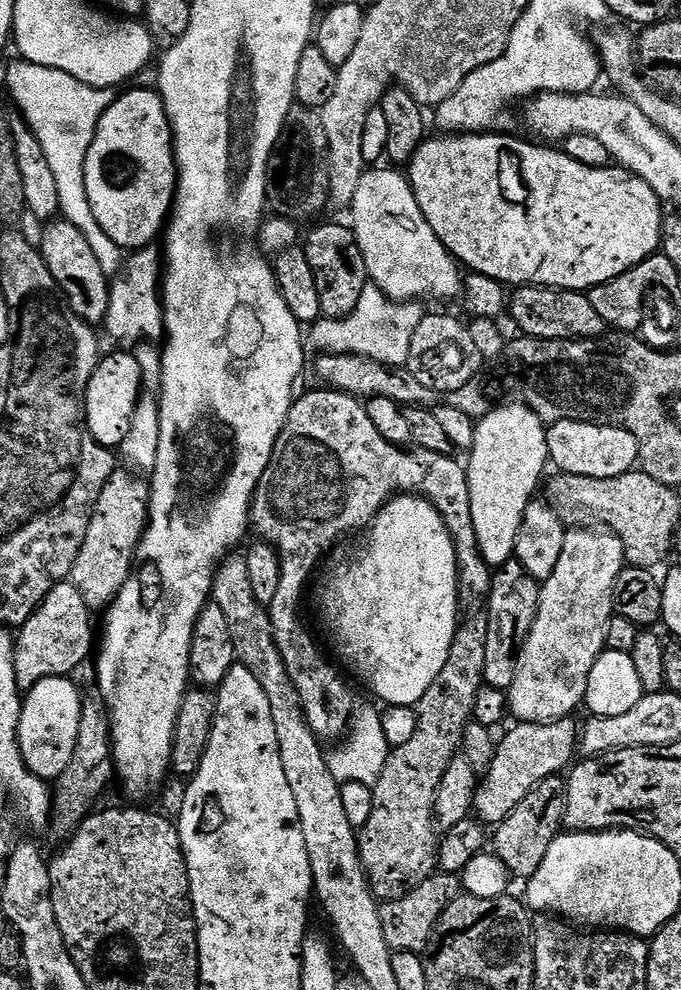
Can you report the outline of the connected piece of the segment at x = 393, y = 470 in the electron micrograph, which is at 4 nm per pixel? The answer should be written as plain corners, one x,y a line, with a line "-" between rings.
323,391
308,392
301,400
299,397
293,403
286,426
275,443
276,452
271,455
252,498
250,524
254,532
260,535
257,537
261,541
275,546
279,551
282,582
278,582
278,594
274,594
274,602
267,605
268,617
274,626
274,642
298,690
298,698
304,707
308,725
315,736
319,736
321,741
328,742
338,739
348,728
348,719
352,716
352,692
348,689
347,682
340,677
341,669
327,655
324,657
320,653
315,638
300,621
300,603
304,600
304,591
307,588
309,591
314,573
321,567
322,561
331,553
337,541
349,534
367,529
372,519
383,510
384,505
393,496
411,494
429,500
444,519
444,525
448,528
456,551
458,604
463,611
465,608
465,613
475,613
487,605
488,595
492,589
493,569
486,562
486,558
482,558
478,534
474,534
467,467
461,461
459,464
455,455
434,454
434,450
422,450
417,447
409,450
407,447
386,442
386,438
378,434
374,422
370,422
367,407
357,397
350,396
347,392

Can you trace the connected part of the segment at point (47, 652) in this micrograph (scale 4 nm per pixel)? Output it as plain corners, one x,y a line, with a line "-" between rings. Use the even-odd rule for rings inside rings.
71,582
55,584
31,618
15,633
14,674
17,688
30,690
46,678
71,677
71,672
87,658
88,651
91,648
93,651
92,616
86,602
82,602
82,594
78,594

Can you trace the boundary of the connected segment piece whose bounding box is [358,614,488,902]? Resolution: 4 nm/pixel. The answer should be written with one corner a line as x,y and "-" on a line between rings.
472,614
467,617
468,621
461,623
457,627
454,634
454,642
450,646
450,654
446,658
446,666
442,666
442,674
438,674
438,678
434,678
434,686
430,686
430,690
426,690
426,694
422,694
422,698
414,709
416,711
416,729
410,737
410,742
405,745
398,745
397,748
391,749
385,756
383,764
379,765
378,772
380,777
377,778
376,784
371,785
372,797
374,798
374,810
370,814
370,822
366,822
364,828
359,829
358,839
360,841
360,861
364,864
364,872
368,876
368,885
372,887
373,894
376,895
377,901
397,900
406,894
410,894
410,890
418,890
418,886
422,886
422,882
426,882
426,878
430,878
437,871
438,865
436,855
440,842
438,839
438,829
436,827
436,811
434,811
434,802
438,794
438,782
442,782
442,774
446,774
446,766
450,766
450,762
461,751
464,743
464,728
472,720
472,711
474,710
474,698
478,698
478,690
484,683
484,671
486,670
486,634
488,633
488,617
484,614

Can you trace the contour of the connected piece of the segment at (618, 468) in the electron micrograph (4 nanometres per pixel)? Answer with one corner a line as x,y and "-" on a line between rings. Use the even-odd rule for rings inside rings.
563,420
548,428
548,458
553,465
557,464
561,473
586,478
618,478
622,474
633,471
640,459
638,442
634,434
609,424
591,424
581,420

